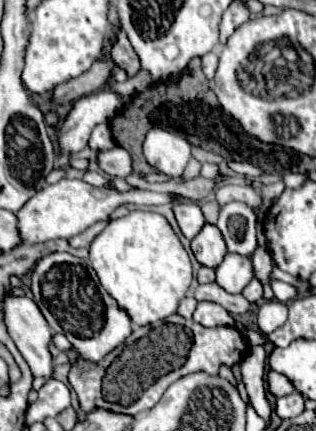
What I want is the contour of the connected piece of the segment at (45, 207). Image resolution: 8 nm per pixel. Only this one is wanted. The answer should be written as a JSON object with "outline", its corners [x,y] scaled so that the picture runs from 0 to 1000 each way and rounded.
{"outline":[[[193,413],[180,427],[155,427],[136,441],[123,441],[60,492],[60,543],[73,561],[117,566],[149,561],[168,552],[206,552],[218,557],[237,543],[256,543],[282,524],[294,524],[313,510],[339,510],[345,497],[377,473],[535,473],[560,464],[560,455],[541,450],[497,450],[472,441],[421,441],[421,445],[370,445],[345,436],[307,436],[244,413]]]}

